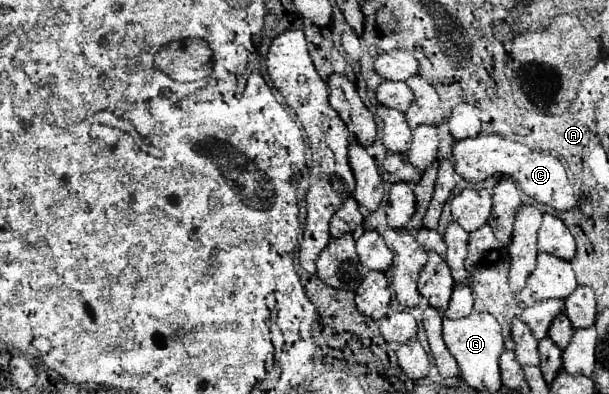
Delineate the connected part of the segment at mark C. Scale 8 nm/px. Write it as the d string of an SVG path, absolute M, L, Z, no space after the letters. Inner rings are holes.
M480 133L472 139L454 141L452 157L454 157L454 169L464 181L478 183L478 181L490 177L494 171L500 171L504 175L514 177L518 181L520 189L538 203L546 203L546 205L550 205L554 209L560 209L560 211L572 209L576 205L574 187L570 185L562 163L552 153L532 151L518 141L512 141L510 137L502 137L502 135L496 135L496 133L492 133L492 135Z

